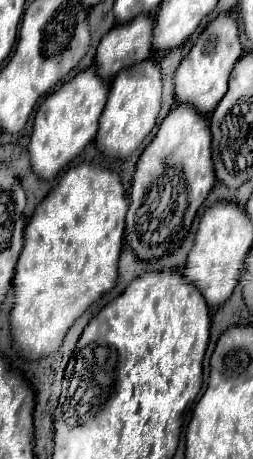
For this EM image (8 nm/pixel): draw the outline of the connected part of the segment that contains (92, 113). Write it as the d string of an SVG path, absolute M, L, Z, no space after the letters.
M91 66L73 76L69 82L65 82L59 90L55 90L43 100L35 114L33 134L29 142L31 168L41 180L55 178L57 172L65 168L95 138L107 94L109 94L107 82L101 76L97 76L97 68Z

